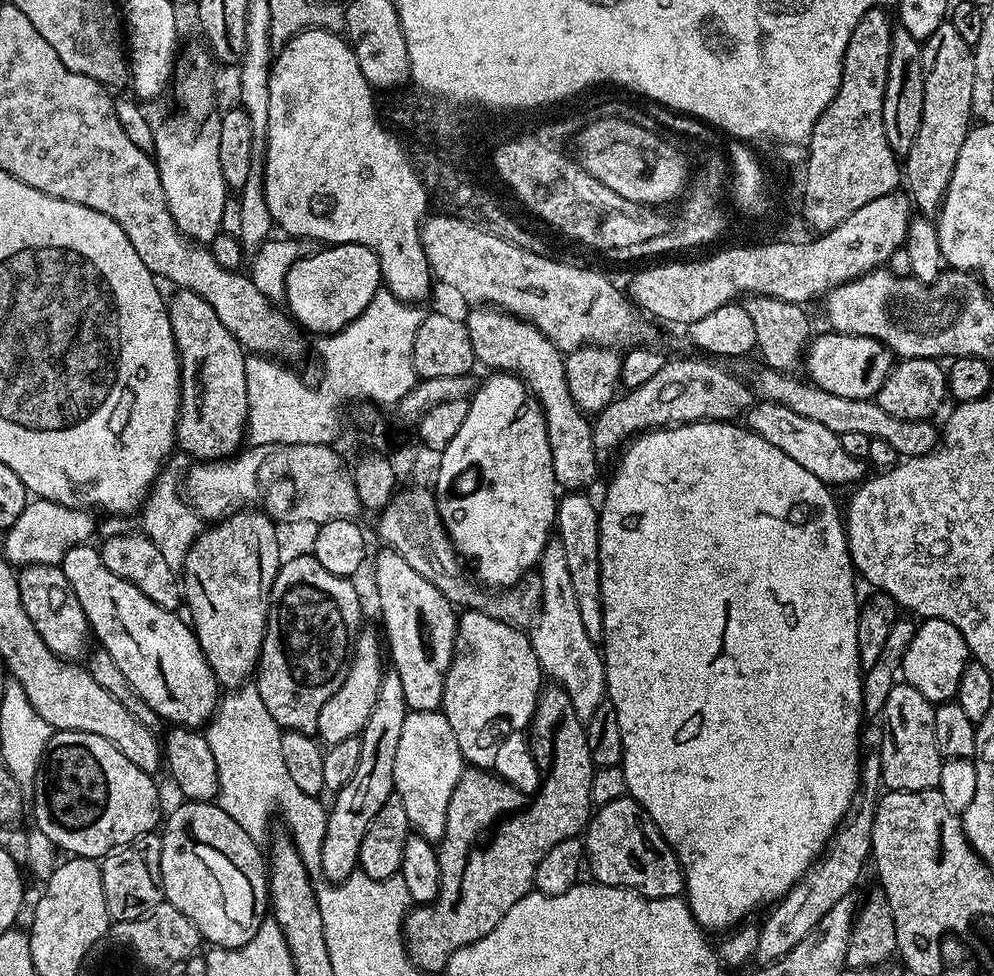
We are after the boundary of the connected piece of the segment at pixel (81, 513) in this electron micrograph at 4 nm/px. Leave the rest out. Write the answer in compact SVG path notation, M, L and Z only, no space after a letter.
M39 498L29 499L22 514L18 514L18 522L11 524L3 533L2 554L17 569L28 564L59 565L71 548L87 544L93 539L91 536L96 528L96 520L92 516L95 515L86 508L71 508Z

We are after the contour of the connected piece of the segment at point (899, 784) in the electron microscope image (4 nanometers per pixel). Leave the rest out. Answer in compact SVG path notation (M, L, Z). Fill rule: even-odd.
M898 682L890 690L890 698L886 698L886 706L882 713L884 733L880 736L880 778L883 787L889 792L902 790L926 790L936 788L938 774L942 774L942 757L938 750L938 742L934 742L934 706L914 686Z

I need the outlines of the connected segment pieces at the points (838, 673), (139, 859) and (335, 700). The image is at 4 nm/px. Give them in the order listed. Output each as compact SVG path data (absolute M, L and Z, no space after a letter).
M699 420L693 424L677 424L670 428L657 428L650 432L641 432L619 453L620 461L616 464L616 473L608 484L608 493L604 496L604 504L599 505L600 513L600 597L604 611L604 638L602 655L604 658L604 686L606 696L617 711L619 729L622 734L622 750L624 751L622 767L628 783L628 795L644 808L649 818L656 823L656 828L666 843L674 850L681 868L684 870L684 892L688 909L701 928L724 928L731 930L741 923L751 912L759 910L763 904L775 905L799 881L808 869L820 859L825 848L832 840L832 833L840 827L857 799L860 790L860 723L866 720L862 706L862 669L858 658L858 614L861 601L856 600L857 573L852 566L848 553L848 533L844 527L842 512L836 509L836 500L832 497L833 489L823 484L810 470L798 466L794 458L782 454L778 446L770 446L766 438L747 426L723 420Z
M140 836L132 844L109 852L100 864L102 894L106 894L106 910L113 921L142 918L154 906L165 903L162 886L162 842L160 836Z
M367 630L361 631L355 637L352 659L348 661L348 673L338 686L335 694L322 706L322 714L318 714L316 736L325 745L342 742L342 738L359 736L364 731L366 722L370 718L370 710L374 710L374 702L378 694L382 667L380 668L380 652L382 656L382 640Z

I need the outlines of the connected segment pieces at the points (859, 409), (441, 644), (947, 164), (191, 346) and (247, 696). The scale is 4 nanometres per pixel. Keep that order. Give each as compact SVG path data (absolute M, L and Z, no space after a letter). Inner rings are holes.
M767 366L752 368L746 373L746 379L755 395L761 401L769 400L775 404L788 406L794 414L802 414L802 418L811 418L826 430L834 430L836 436L842 434L866 434L872 440L886 442L896 451L897 457L925 456L936 451L938 447L938 428L932 420L903 420L894 418L894 414L886 414L875 399L838 398L838 394L830 394L830 390L822 390L817 384L807 379L796 379L787 372L779 372Z
M387 546L381 549L376 556L372 580L376 583L376 596L380 599L386 652L392 655L391 667L402 678L402 694L406 694L411 711L437 711L444 702L444 683L456 641L457 609L395 549Z
M950 22L940 24L938 30L922 42L922 122L914 146L910 146L902 160L902 180L919 215L932 218L940 211L954 162L958 160L958 150L962 150L962 142L966 142L968 129L974 124L973 98L972 45L959 36Z
M189 288L167 297L170 330L180 355L180 413L176 419L176 444L197 461L231 457L245 443L248 426L246 402L246 350L222 326L214 306Z
M245 686L229 691L217 703L216 712L206 725L206 735L210 751L214 753L214 763L218 766L215 803L257 842L263 841L272 820L272 811L277 808L292 831L289 832L290 838L302 854L304 863L319 865L322 838L326 838L328 808L320 805L317 797L302 794L302 790L294 786L290 774L286 774L280 741L282 729L274 718L270 718L270 710L266 710L266 702L262 702L256 687Z

